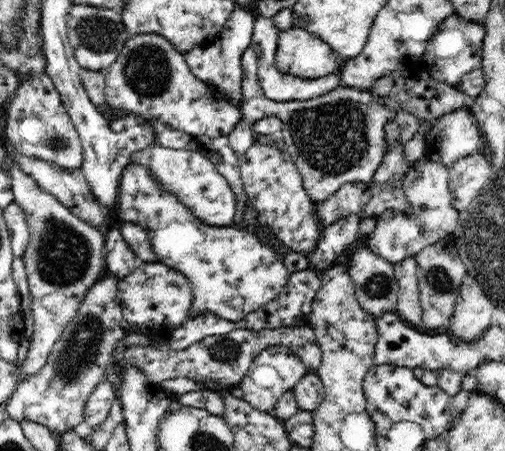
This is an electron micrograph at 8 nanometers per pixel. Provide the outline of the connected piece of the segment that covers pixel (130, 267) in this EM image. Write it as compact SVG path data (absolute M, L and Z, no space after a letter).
M115 228L108 231L105 236L106 273L121 279L125 275L130 275L139 263L141 261L138 261L136 254L126 243L121 231Z

